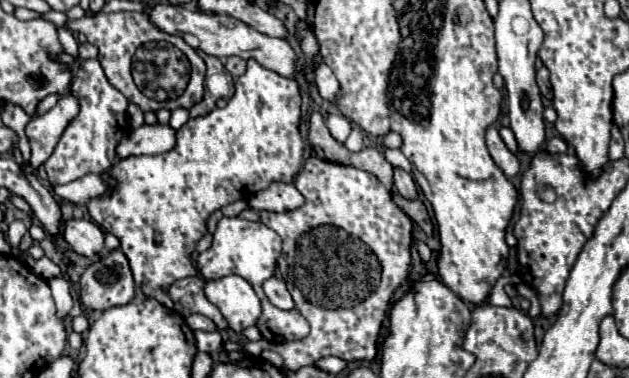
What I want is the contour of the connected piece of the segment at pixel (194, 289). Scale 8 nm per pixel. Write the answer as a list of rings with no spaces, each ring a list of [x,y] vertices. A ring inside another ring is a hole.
[[[191,276],[191,278],[181,278],[179,282],[169,286],[169,296],[175,304],[175,312],[181,314],[183,318],[191,314],[203,314],[211,318],[219,330],[227,330],[227,322],[223,314],[219,312],[217,306],[213,306],[207,296],[203,294],[205,280],[201,276]]]

